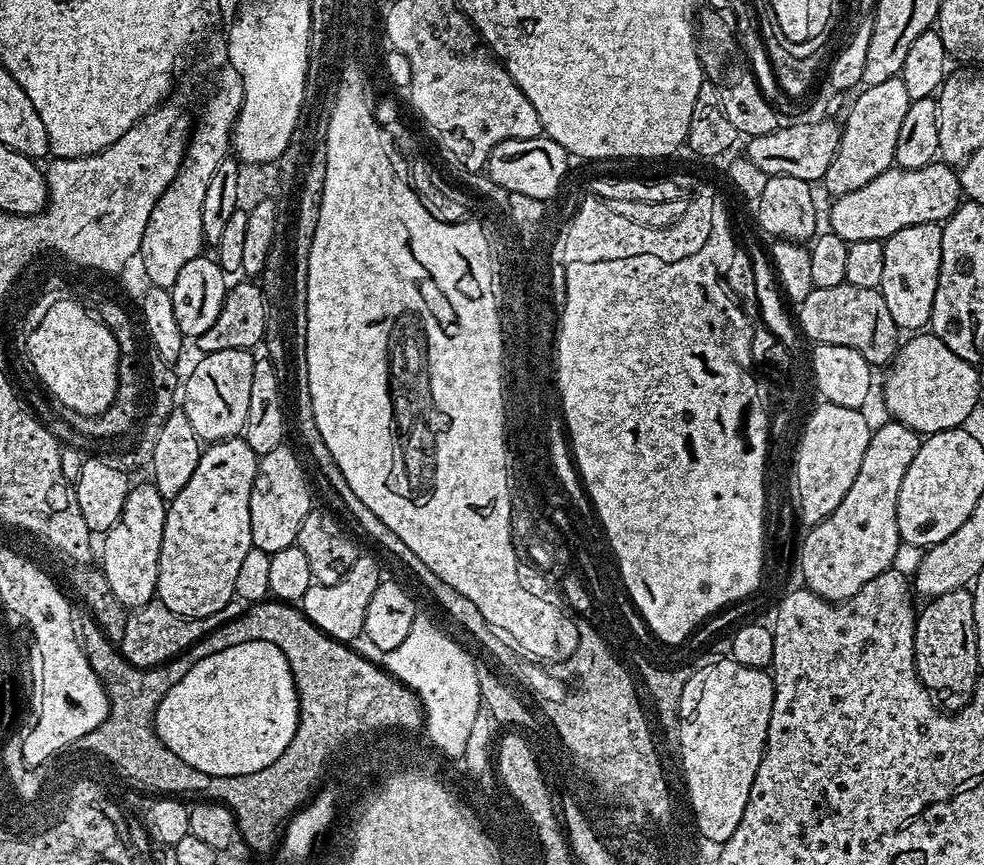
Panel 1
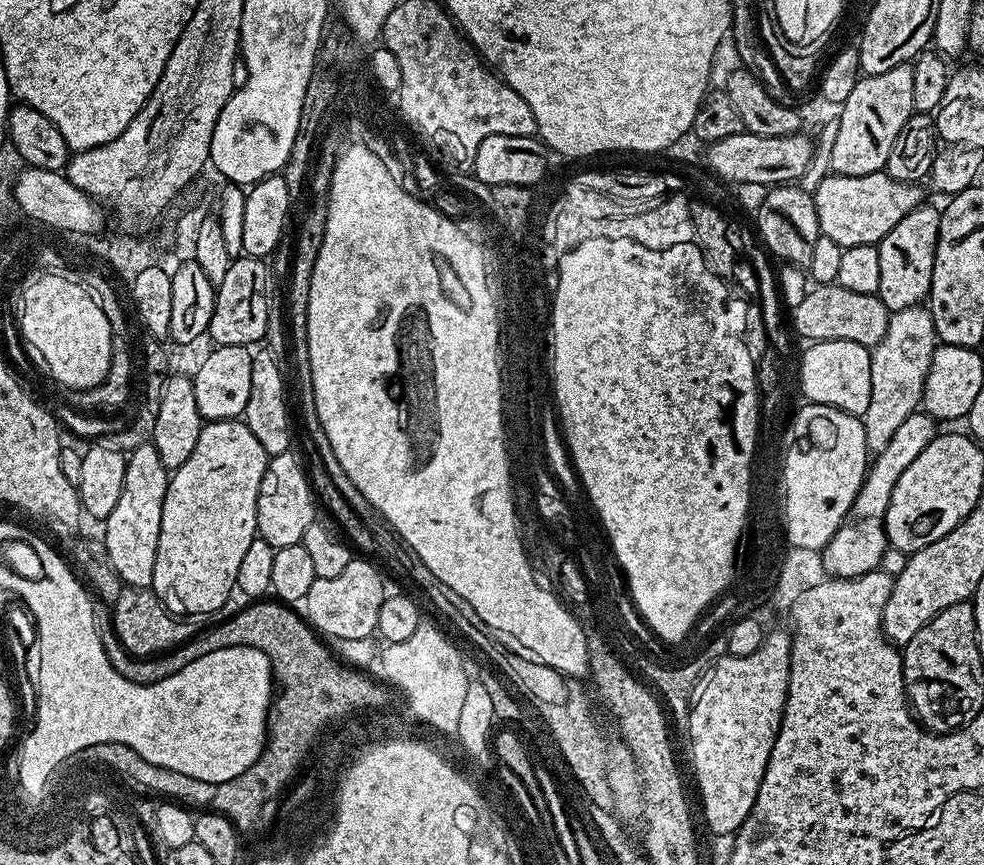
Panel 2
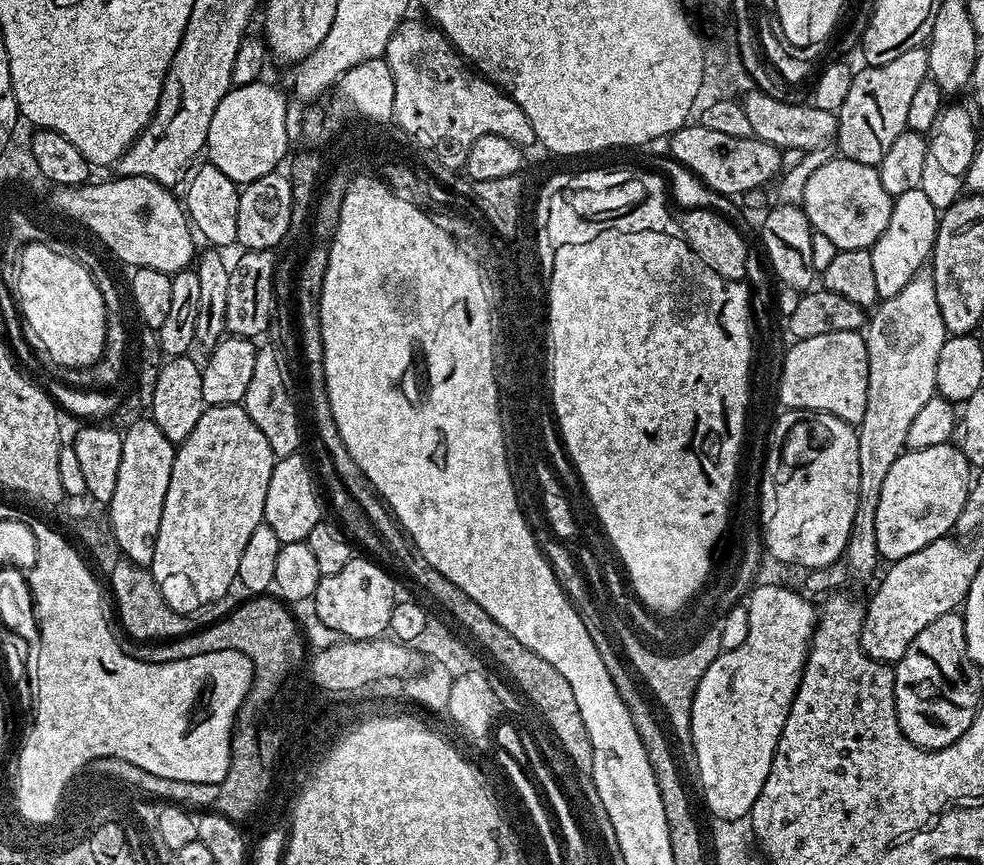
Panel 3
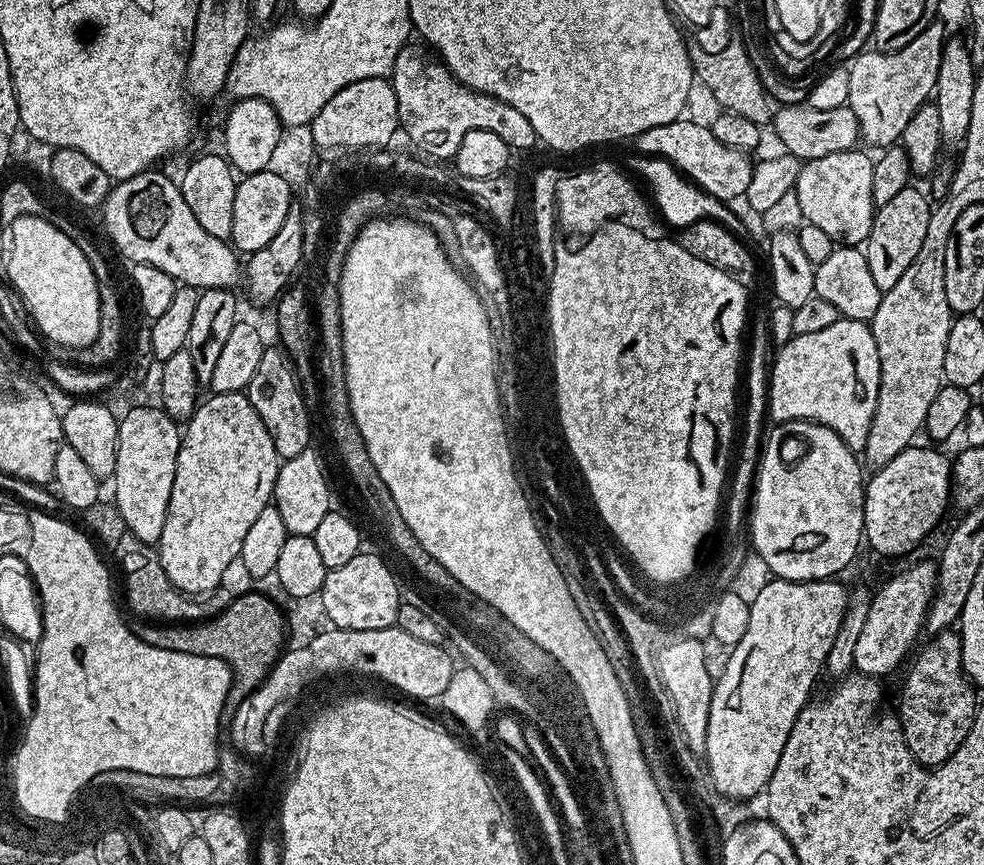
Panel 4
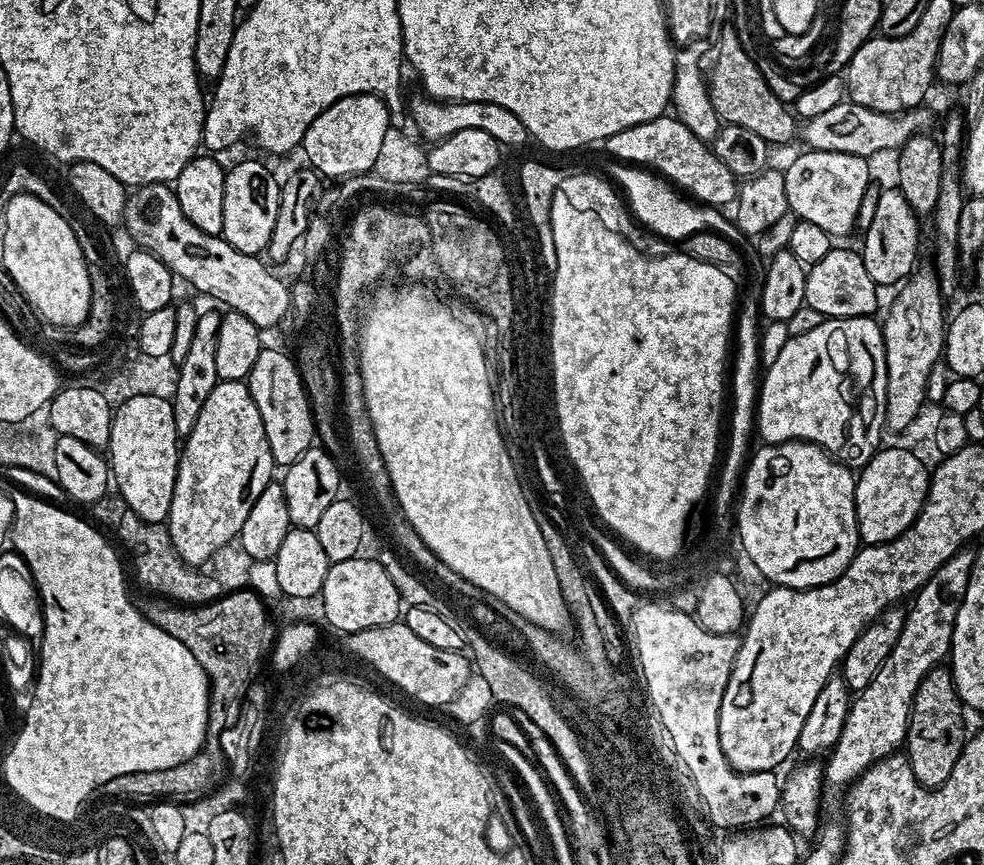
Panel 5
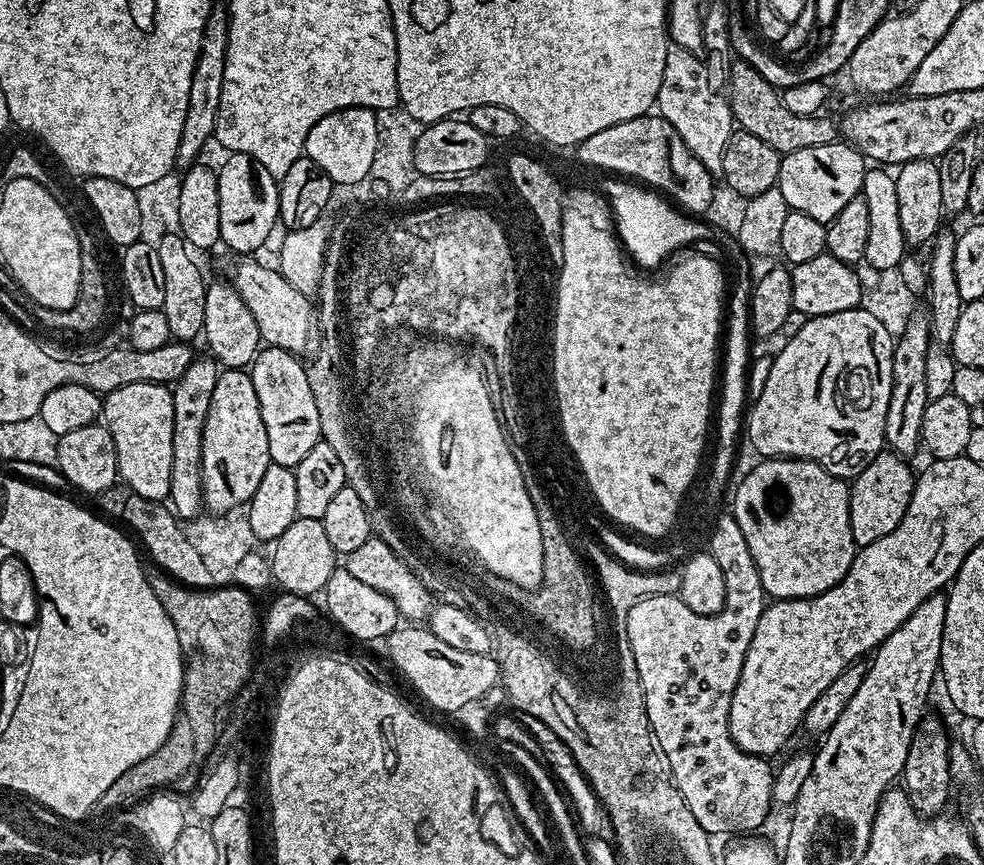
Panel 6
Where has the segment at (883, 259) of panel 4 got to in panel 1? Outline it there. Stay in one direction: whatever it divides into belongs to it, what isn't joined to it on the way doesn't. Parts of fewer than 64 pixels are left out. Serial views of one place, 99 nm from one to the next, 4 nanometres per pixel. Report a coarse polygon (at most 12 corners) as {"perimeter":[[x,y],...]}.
{"perimeter":[[940,224],[884,241],[879,290],[902,330],[931,321]]}

